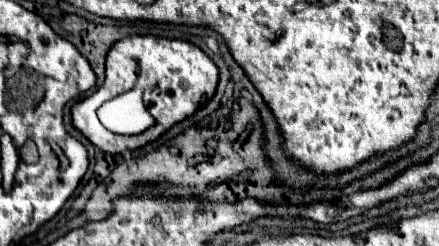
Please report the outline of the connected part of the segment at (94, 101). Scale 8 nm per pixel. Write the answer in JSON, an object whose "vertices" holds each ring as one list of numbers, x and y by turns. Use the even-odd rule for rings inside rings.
{"vertices":[[130,35,114,43,112,49,108,51,106,81,98,91,90,95,90,99,82,99,72,107,72,123,78,131,82,131,84,137,88,137,98,149,106,153,116,155,126,149,132,151,158,139,172,125,180,123,182,119,190,117,200,107,204,107,216,93,218,77,220,73,214,61,200,47,184,39,166,39,156,35],[134,87,140,87,144,91,144,103,156,123,138,135,118,135,108,131,100,123,96,111,102,107,102,103,110,101,114,95,126,93]]}

